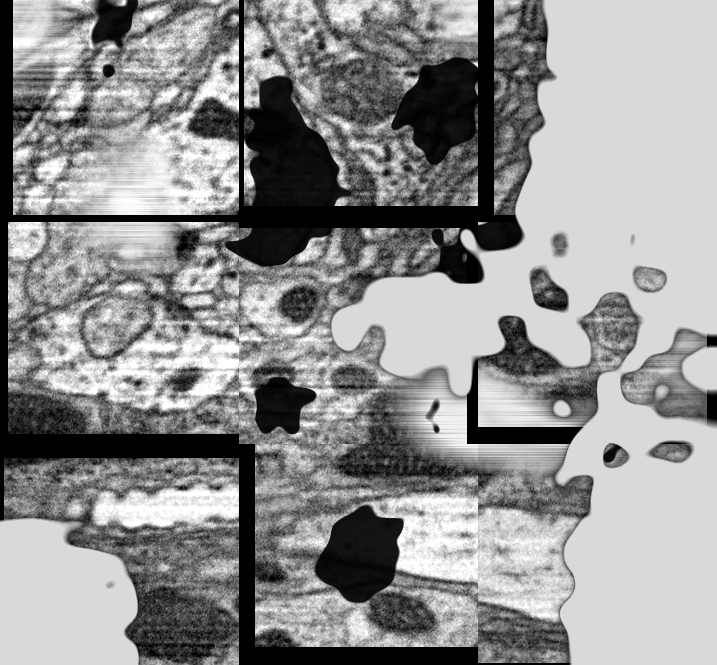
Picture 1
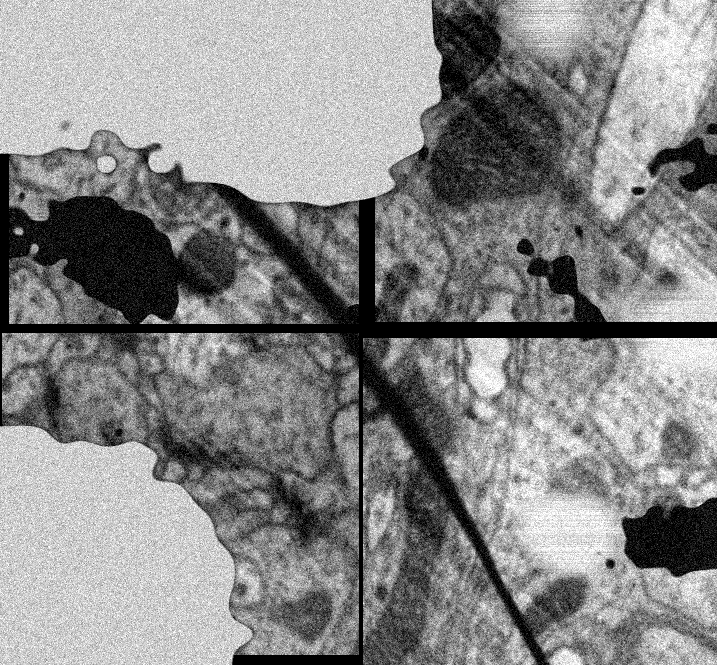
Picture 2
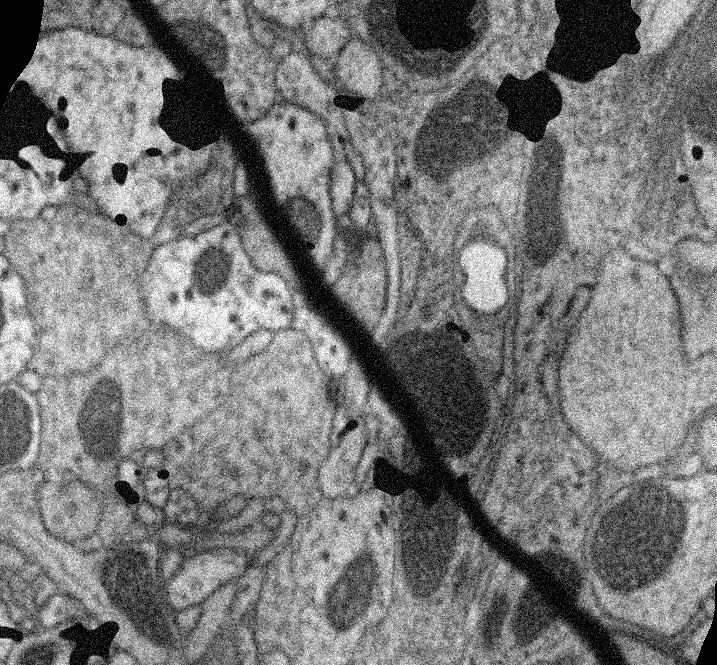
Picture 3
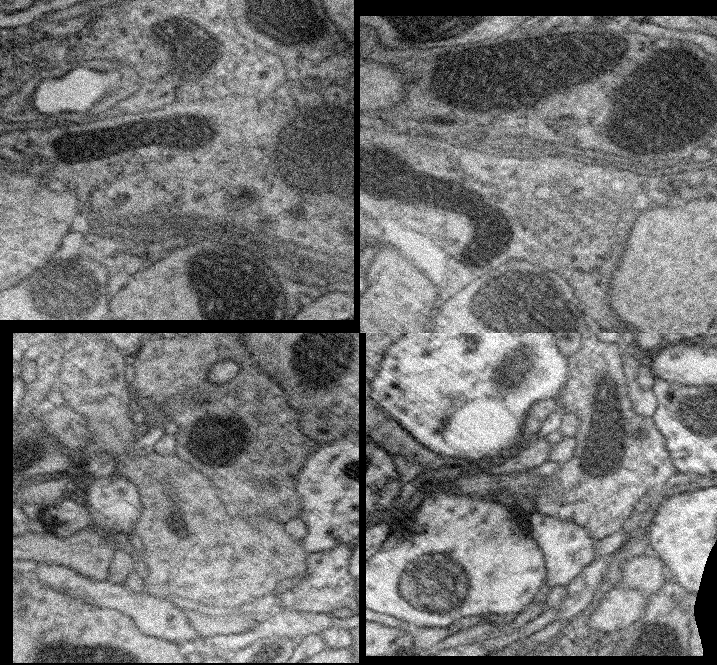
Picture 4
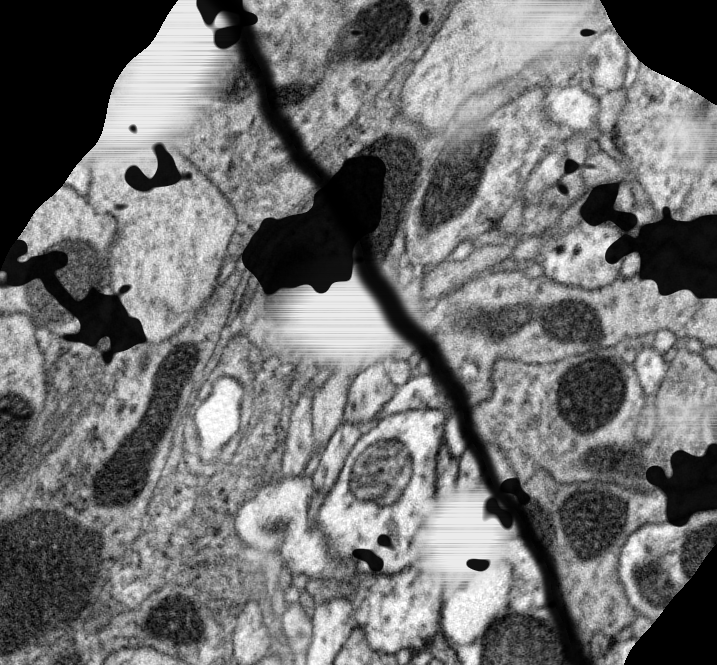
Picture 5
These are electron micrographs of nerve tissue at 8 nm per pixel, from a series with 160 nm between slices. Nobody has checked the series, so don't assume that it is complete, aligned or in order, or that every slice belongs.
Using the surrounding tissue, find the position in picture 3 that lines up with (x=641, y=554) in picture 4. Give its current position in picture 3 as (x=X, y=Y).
(x=309, y=16)

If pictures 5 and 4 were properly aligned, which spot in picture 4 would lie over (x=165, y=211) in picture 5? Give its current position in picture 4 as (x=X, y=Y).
(x=683, y=270)

